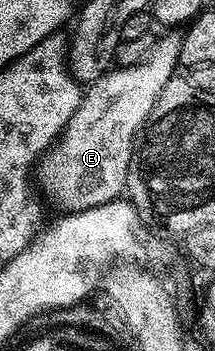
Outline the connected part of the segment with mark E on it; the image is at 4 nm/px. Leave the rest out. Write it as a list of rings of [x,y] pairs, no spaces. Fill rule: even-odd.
[[[169,29],[164,34],[165,36],[158,43],[156,40],[150,46],[149,52],[141,62],[130,67],[110,69],[103,77],[88,84],[81,96],[81,103],[69,118],[69,123],[66,124],[56,142],[40,156],[35,179],[37,175],[38,181],[41,182],[42,193],[51,202],[58,203],[62,207],[60,209],[62,212],[72,213],[98,207],[109,201],[111,197],[119,197],[126,190],[135,140],[149,119],[155,101],[159,101],[159,93],[163,93],[163,85],[167,85],[167,81],[171,81],[179,71],[182,32]]]

